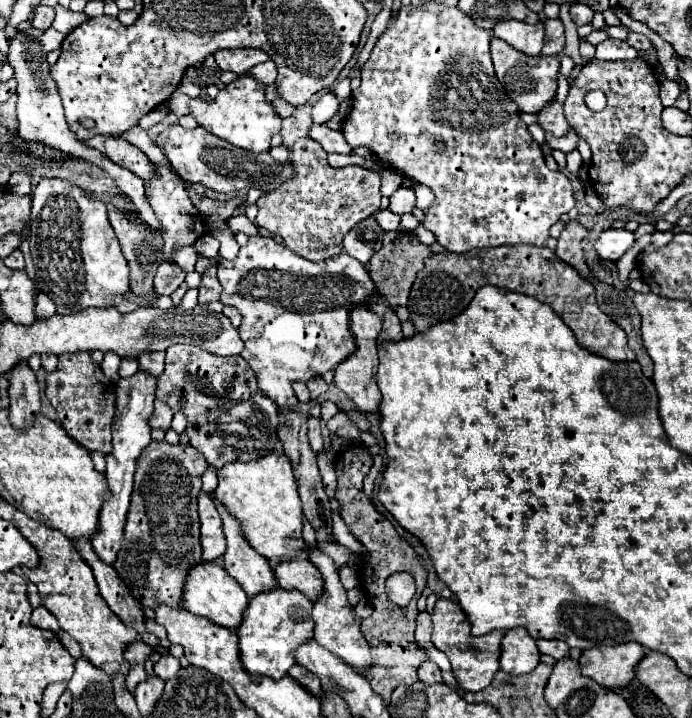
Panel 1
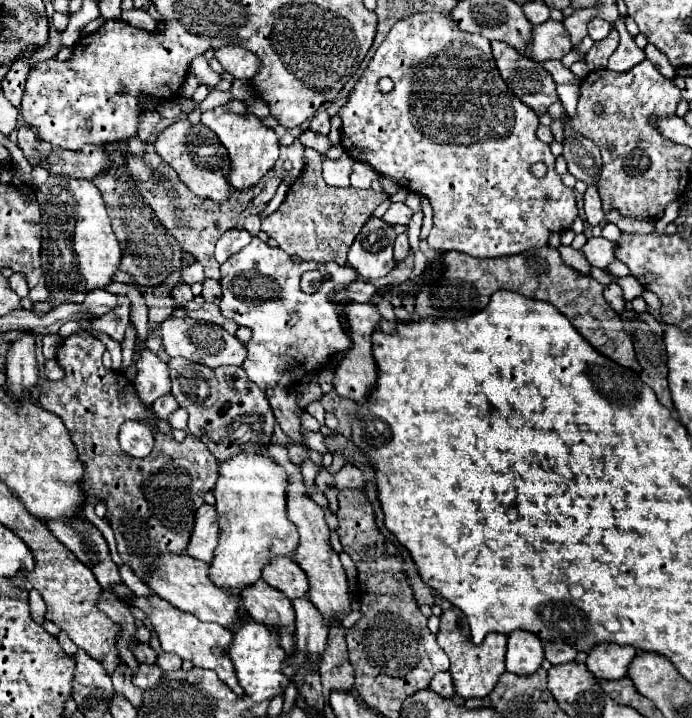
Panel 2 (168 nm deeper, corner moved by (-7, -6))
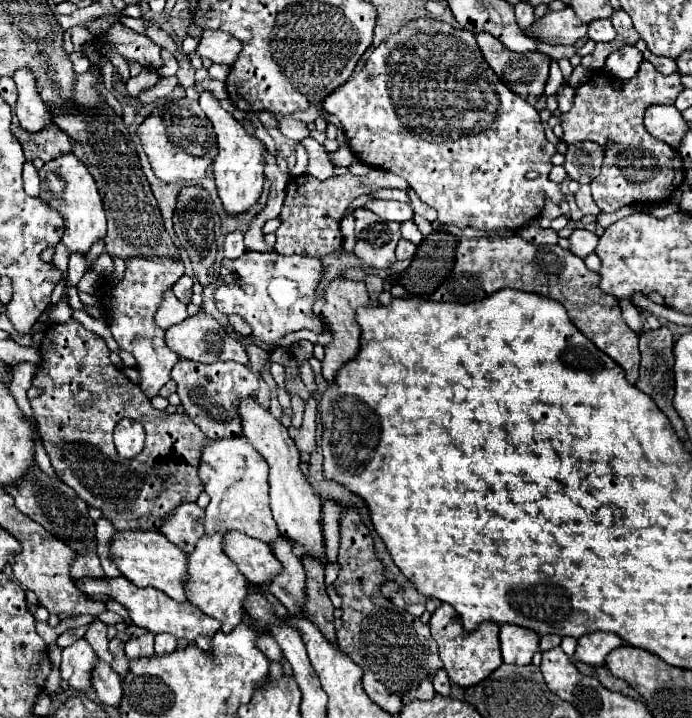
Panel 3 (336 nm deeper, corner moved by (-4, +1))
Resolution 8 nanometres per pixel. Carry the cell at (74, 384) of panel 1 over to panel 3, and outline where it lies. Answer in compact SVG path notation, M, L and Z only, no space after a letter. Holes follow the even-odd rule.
M76 319L66 323L52 325L46 329L40 353L42 363L38 365L38 373L34 375L32 385L42 389L42 393L32 399L34 419L40 429L40 439L50 455L54 471L60 479L76 491L92 507L96 505L106 519L112 521L116 533L126 531L160 531L162 523L174 515L174 511L186 503L186 499L198 499L204 491L204 485L198 477L198 465L202 457L202 449L206 447L208 439L204 433L192 423L192 419L184 413L166 415L166 411L158 411L150 405L150 399L142 393L142 389L132 383L122 369L106 363L108 359L108 345L106 341L84 329ZM116 417L130 417L140 421L146 429L146 445L144 451L132 459L124 459L116 453L112 443L112 431L116 425Z

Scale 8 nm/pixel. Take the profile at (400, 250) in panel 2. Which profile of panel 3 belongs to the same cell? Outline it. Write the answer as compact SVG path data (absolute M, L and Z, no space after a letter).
M400 239L398 247L396 247L396 257L398 259L410 259L410 257L414 257L414 253L416 253L416 245L406 241L406 239Z

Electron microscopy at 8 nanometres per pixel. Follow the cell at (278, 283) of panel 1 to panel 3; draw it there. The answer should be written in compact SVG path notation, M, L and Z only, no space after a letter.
M244 251L238 259L222 259L220 265L220 275L218 275L218 285L214 291L216 307L224 315L240 315L246 319L246 323L252 327L252 335L266 343L272 345L272 351L278 347L278 341L286 337L288 333L300 331L300 329L310 329L314 333L324 333L326 325L320 315L314 313L312 305L316 301L316 289L318 283L324 275L324 265L316 257L304 257L304 255L280 255L276 251Z

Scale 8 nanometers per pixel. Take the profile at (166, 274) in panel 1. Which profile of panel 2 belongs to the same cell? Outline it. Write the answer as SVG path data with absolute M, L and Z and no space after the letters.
M181 284L181 286L177 286L177 288L173 290L173 296L175 296L175 300L177 300L181 306L185 306L187 302L191 302L191 300L193 300L191 286L189 286L189 284Z

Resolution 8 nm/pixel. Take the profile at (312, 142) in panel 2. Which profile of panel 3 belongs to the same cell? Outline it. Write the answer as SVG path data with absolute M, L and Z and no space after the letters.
M278 117L280 123L280 131L284 137L294 139L294 141L302 141L306 137L310 137L310 129L304 121L296 121L292 117Z

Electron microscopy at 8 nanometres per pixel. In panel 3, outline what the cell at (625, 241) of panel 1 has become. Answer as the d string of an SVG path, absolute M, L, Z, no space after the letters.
M576 229L570 235L570 251L580 259L586 259L590 253L594 253L596 245L598 245L598 235L586 229Z

